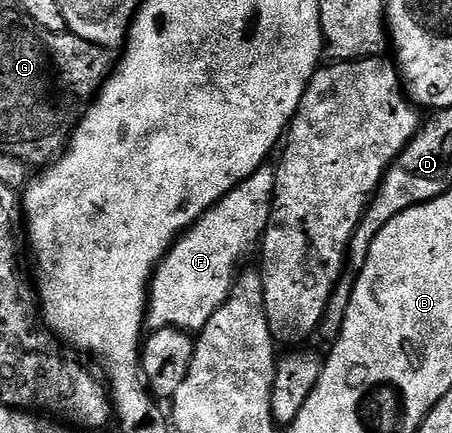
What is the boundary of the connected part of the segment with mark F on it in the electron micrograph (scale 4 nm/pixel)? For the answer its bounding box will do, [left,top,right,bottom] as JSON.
[146,163,275,333]

